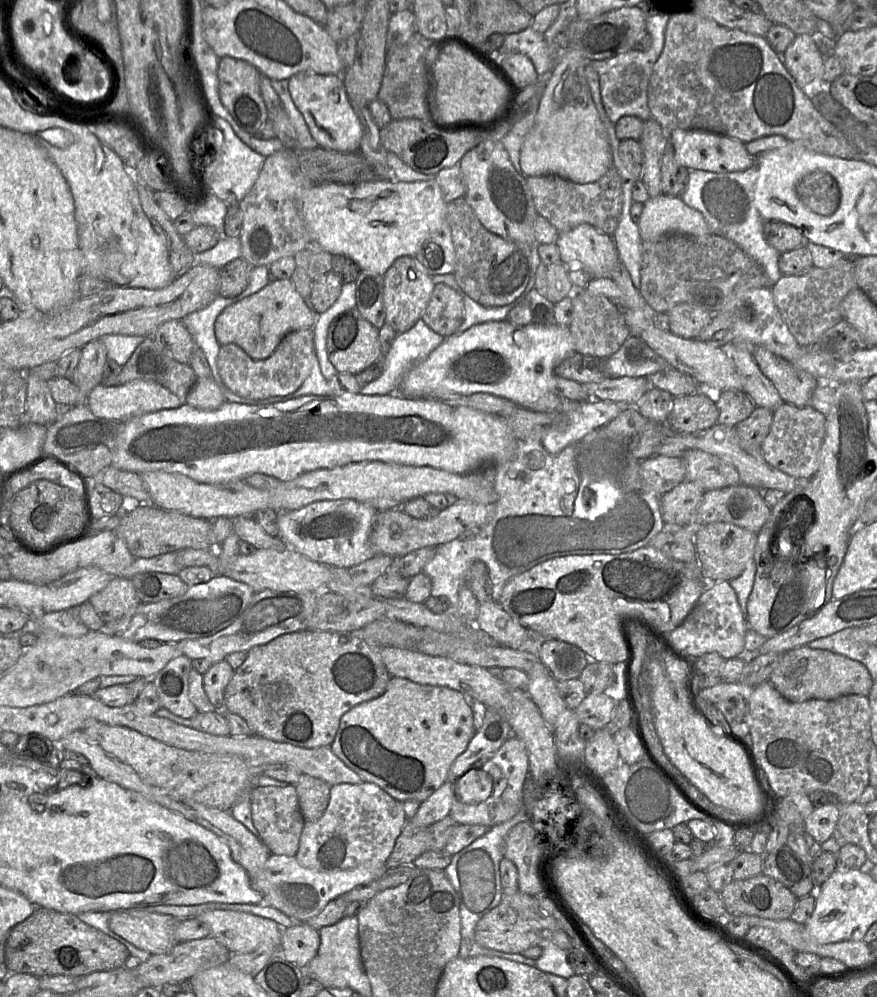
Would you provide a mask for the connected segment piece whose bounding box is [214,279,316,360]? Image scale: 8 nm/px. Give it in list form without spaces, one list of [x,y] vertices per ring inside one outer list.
[[[275,279],[258,292],[227,306],[216,318],[215,336],[220,345],[236,344],[250,357],[268,358],[289,333],[313,329],[316,313],[289,279]]]

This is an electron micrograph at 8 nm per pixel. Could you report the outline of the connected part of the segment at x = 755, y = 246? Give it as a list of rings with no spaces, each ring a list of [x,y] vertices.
[[[757,163],[740,172],[714,173],[692,169],[680,198],[687,206],[701,212],[712,235],[733,241],[757,261],[763,267],[771,288],[783,276],[778,264],[781,253],[767,243],[763,234],[764,220],[754,203],[758,175]]]

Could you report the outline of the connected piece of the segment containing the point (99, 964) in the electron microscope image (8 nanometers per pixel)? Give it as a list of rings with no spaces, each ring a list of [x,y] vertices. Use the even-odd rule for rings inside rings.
[[[36,907],[30,917],[15,925],[5,944],[5,964],[10,973],[26,973],[38,978],[65,975],[82,977],[125,965],[128,949],[116,939],[91,927],[78,915]]]

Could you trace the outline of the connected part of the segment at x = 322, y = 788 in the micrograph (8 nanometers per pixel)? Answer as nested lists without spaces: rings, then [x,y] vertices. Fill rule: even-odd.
[[[302,774],[296,784],[300,812],[306,822],[318,820],[330,799],[330,785],[319,778]]]

